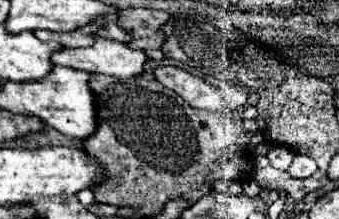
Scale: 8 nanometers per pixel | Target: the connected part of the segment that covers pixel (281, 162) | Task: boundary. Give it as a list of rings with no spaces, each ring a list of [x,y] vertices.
[[[275,145],[275,147],[269,149],[267,157],[269,157],[269,161],[271,161],[271,165],[273,165],[275,169],[287,171],[287,167],[291,165],[295,153],[293,153],[293,149],[287,147],[287,145]]]

